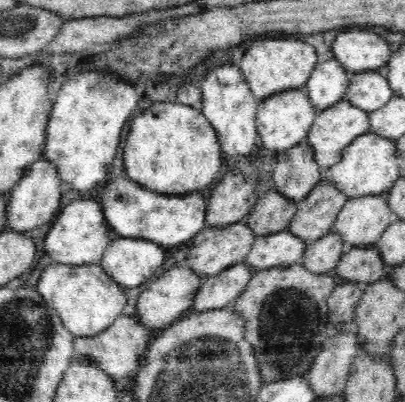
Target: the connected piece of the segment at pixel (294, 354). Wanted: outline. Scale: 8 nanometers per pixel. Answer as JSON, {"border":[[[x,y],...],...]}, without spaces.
{"border":[[[302,263],[278,266],[255,272],[246,289],[232,302],[233,311],[245,318],[244,339],[254,348],[263,383],[307,375],[314,358],[328,338],[325,328],[329,322],[327,299],[338,282],[333,272],[316,274],[306,270]]]}

